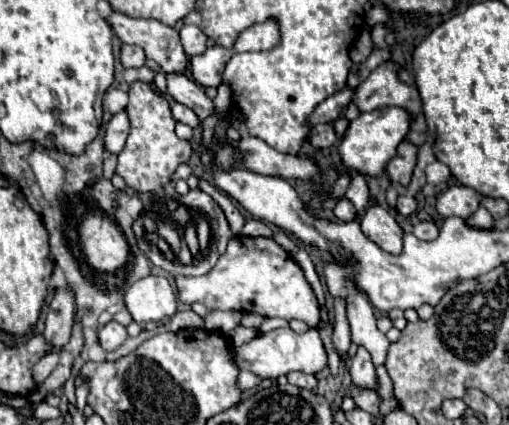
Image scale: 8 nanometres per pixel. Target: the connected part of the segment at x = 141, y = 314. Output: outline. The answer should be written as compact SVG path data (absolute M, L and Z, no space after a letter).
M150 274L134 282L124 294L124 304L132 320L138 324L168 320L176 314L176 296L164 276Z

